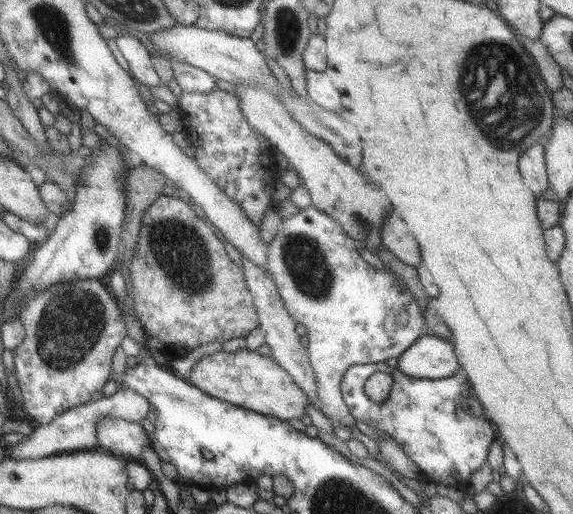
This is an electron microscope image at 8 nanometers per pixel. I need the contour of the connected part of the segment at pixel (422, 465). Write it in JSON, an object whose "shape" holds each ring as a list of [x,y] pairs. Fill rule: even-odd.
{"shape":[[[380,362],[349,366],[342,376],[340,391],[355,421],[369,425],[377,431],[377,434],[382,432],[388,434],[397,442],[403,453],[417,464],[417,468],[427,474],[429,480],[439,485],[454,487],[455,491],[461,492],[469,485],[472,474],[485,464],[489,448],[493,440],[498,438],[495,426],[487,418],[473,417],[463,411],[461,403],[471,394],[469,387],[470,383],[462,367],[447,378],[411,378],[398,367],[390,367],[385,362]],[[374,372],[386,372],[394,378],[391,392],[380,403],[373,402],[364,391],[364,384]]]}

